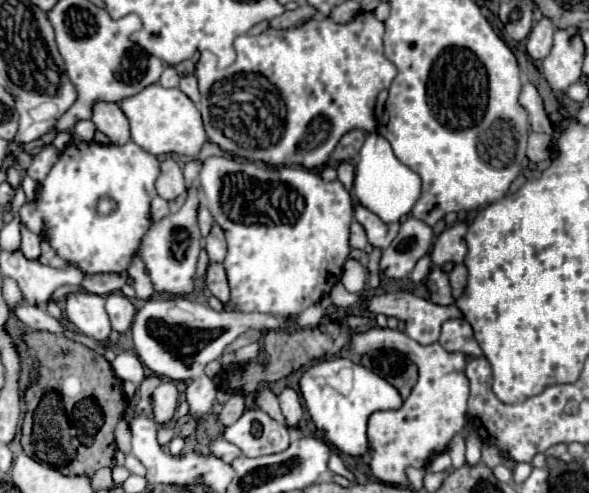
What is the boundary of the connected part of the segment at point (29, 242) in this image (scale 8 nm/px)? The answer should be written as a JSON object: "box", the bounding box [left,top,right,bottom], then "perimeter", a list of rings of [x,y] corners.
{"box":[20,229,42,261],"perimeter":[[[22,229],[22,245],[20,245],[20,251],[24,253],[24,257],[28,261],[38,261],[40,253],[42,253],[40,251],[40,241],[42,241],[40,235],[34,235],[28,229]]]}

